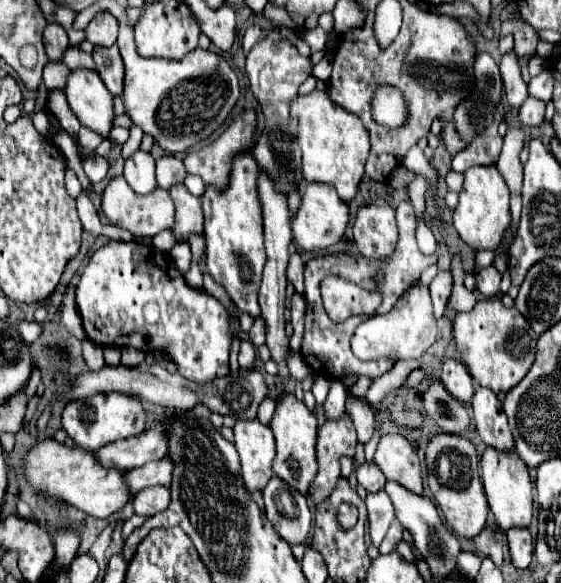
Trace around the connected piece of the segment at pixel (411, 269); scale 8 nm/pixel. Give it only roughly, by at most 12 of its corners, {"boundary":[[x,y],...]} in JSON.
{"boundary":[[410,202],[396,208],[398,246],[384,262],[382,304],[388,314],[420,274],[436,264],[416,244],[416,214]]}

